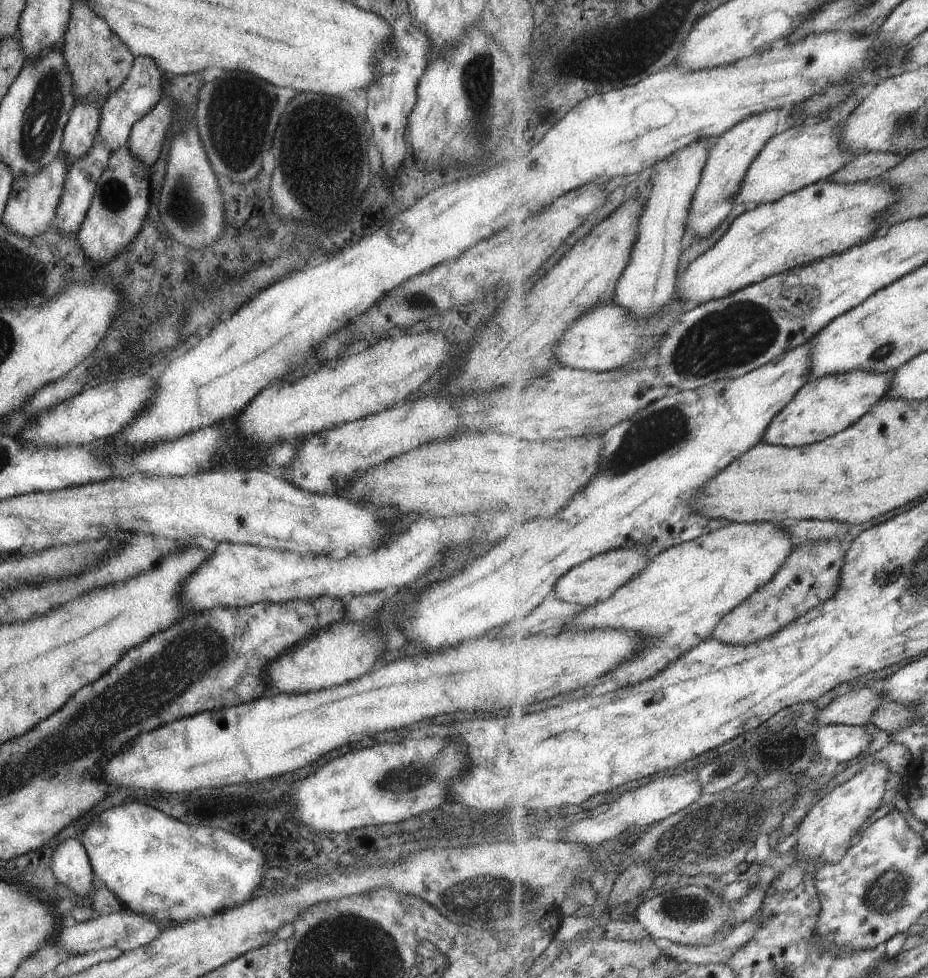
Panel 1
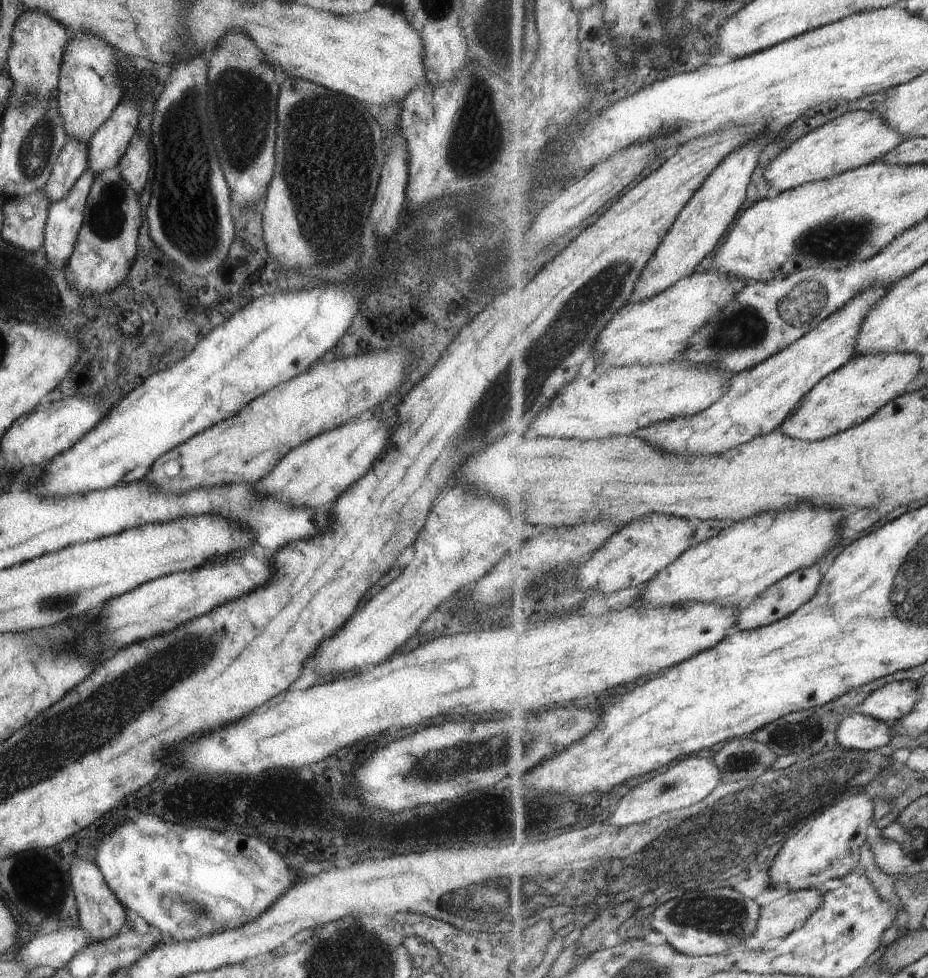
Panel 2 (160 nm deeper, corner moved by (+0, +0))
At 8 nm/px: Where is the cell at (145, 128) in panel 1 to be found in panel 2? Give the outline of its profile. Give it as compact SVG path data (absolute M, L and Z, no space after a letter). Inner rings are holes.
M138 130L128 140L125 152L117 161L117 168L125 182L139 195L149 174L149 148L140 139Z

